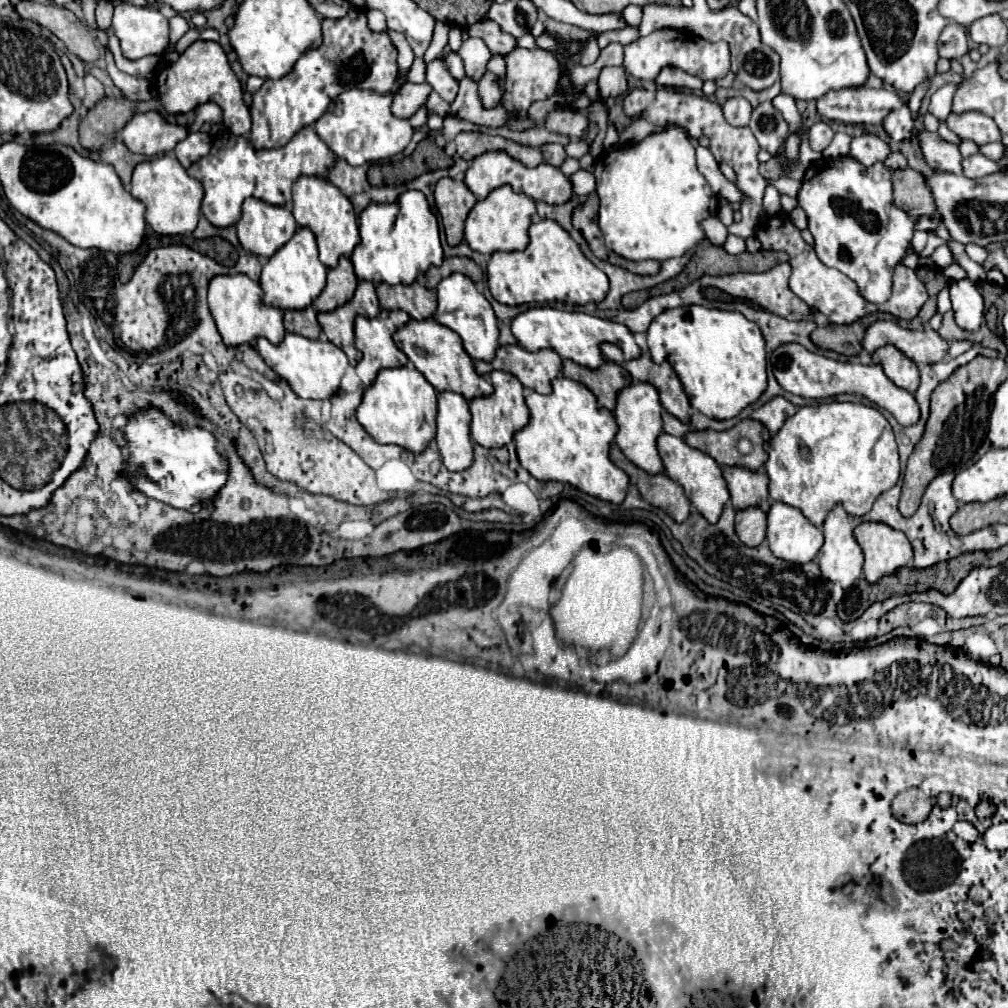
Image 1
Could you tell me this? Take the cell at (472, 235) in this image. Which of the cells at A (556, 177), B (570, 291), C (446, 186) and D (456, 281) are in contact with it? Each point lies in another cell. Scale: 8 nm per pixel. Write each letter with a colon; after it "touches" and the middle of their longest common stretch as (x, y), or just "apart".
A: touches (512, 189)
B: touches (515, 250)
C: touches (465, 220)
D: apart

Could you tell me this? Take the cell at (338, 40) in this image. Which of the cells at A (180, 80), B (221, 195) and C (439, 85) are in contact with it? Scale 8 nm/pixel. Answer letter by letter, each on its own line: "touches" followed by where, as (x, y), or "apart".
A: touches (250, 119)
B: touches (280, 146)
C: apart

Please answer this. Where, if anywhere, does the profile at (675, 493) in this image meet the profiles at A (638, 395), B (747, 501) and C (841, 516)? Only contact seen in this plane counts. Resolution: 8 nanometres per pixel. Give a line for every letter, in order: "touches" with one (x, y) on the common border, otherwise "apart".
A: touches (633, 462)
B: apart
C: apart

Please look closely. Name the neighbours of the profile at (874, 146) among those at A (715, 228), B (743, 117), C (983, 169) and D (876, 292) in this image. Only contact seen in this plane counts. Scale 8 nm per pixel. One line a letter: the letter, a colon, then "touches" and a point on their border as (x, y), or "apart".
A: apart
B: apart
C: apart
D: touches (863, 164)

